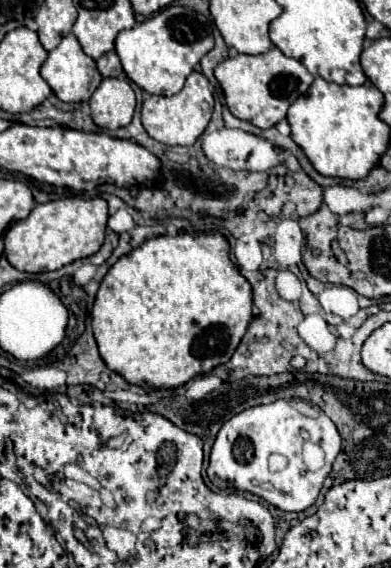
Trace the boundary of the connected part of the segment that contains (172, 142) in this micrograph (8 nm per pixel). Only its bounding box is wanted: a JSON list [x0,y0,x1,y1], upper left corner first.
[141,72,213,146]

